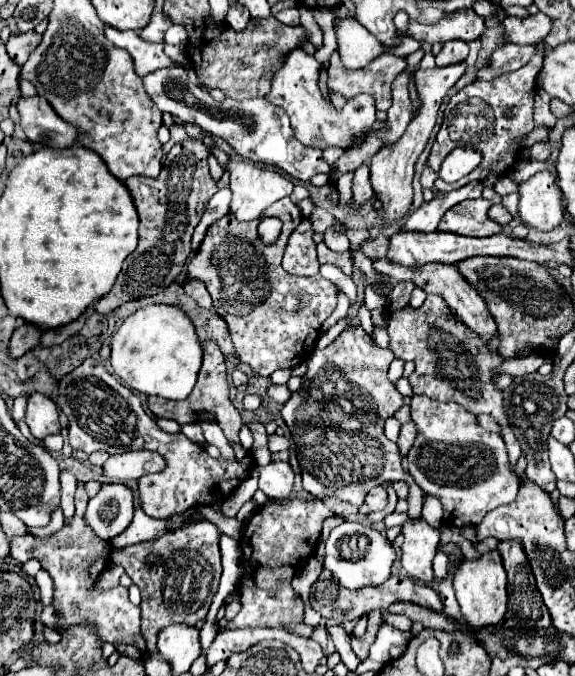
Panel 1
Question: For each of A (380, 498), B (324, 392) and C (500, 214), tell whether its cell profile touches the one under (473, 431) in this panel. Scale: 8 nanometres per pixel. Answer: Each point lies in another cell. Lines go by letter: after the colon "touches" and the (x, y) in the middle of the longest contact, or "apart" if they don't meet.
A: apart
B: touches (417, 484)
C: apart

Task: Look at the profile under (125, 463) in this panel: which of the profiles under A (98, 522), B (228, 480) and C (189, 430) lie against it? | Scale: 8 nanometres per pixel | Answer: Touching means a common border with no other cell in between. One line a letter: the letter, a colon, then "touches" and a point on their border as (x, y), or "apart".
A: touches (114, 482)
B: touches (146, 450)
C: apart

